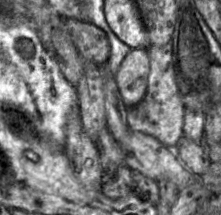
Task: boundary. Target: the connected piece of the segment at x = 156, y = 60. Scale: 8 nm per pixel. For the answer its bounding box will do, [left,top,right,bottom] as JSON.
[126,42,185,149]

